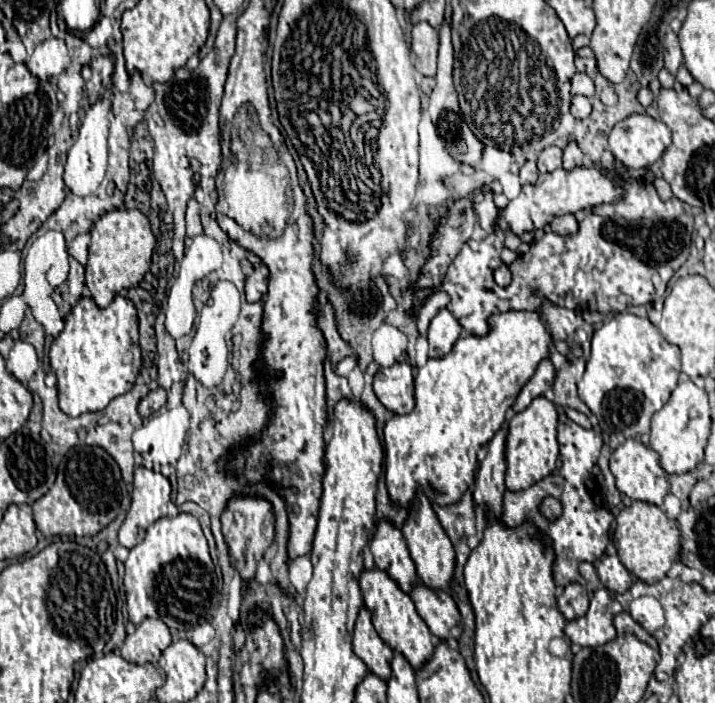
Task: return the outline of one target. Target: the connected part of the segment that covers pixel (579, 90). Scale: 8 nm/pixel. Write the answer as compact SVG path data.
M577 72L571 78L571 94L583 94L583 96L593 96L595 94L595 86L593 80L587 74Z

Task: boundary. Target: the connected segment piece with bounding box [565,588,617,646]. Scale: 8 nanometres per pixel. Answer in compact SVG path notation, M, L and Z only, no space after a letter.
M599 588L591 600L589 612L565 626L565 634L573 644L601 646L617 636L613 614L607 610L607 604L611 604L611 594L605 588Z

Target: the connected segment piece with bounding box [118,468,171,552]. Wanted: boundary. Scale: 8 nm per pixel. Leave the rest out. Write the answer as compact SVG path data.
M147 468L135 470L135 482L131 492L131 506L125 522L118 531L121 546L129 549L137 546L149 524L167 514L167 504L171 496L171 484L163 474Z

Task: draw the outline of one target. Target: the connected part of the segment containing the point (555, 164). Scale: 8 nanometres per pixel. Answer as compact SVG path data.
M549 146L545 148L541 154L539 154L539 160L537 160L537 166L539 166L539 172L545 174L545 172L553 172L557 168L561 168L561 148L559 146Z

